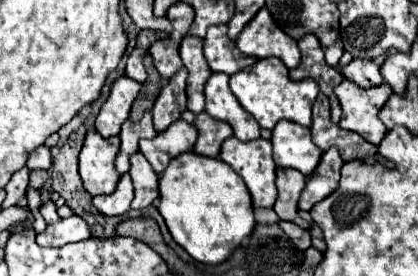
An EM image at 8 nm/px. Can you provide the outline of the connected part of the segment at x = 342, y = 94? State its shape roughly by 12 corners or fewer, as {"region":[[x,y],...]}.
{"region":[[344,79],[334,89],[340,127],[378,145],[386,127],[378,111],[390,85],[362,89]]}

